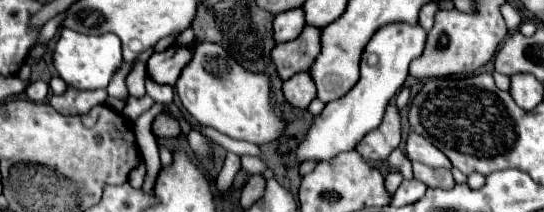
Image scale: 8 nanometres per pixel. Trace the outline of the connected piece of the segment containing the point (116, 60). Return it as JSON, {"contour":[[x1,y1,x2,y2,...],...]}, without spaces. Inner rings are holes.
{"contour":[[61,29,57,45,53,49,53,65,59,73,59,77,75,87,75,89,85,89,85,91,93,91,93,89,105,89,113,77,113,73,117,71,117,67,121,65,123,57,121,57,121,43,115,35,105,33,105,35,83,35,83,33,75,33,71,29]]}

